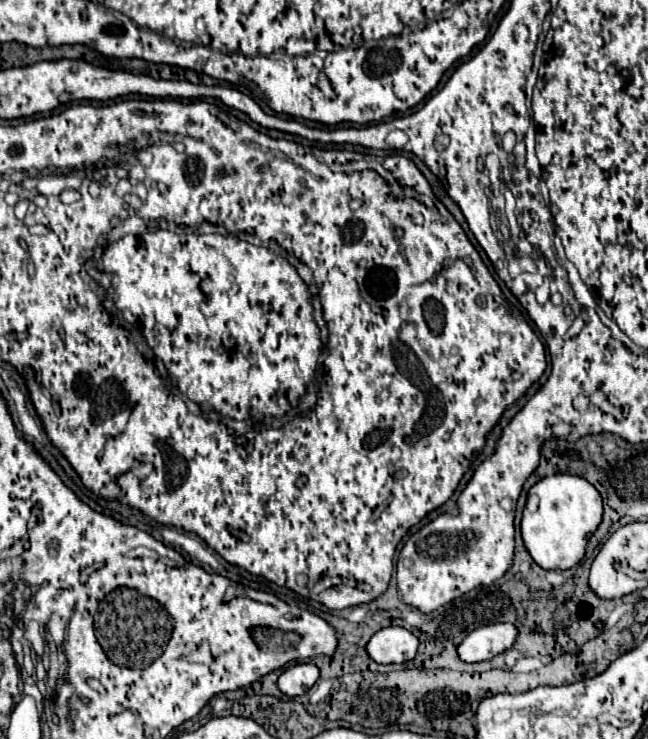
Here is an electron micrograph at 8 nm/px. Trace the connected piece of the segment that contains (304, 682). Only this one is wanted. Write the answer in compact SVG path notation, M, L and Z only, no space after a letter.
M297 663L293 667L287 667L279 675L279 689L289 697L297 697L303 695L307 689L311 689L317 679L319 669L315 663Z

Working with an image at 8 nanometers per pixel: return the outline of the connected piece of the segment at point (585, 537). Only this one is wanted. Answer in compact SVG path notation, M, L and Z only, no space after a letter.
M575 475L543 477L529 489L523 509L521 537L525 549L543 569L571 569L585 555L585 545L599 527L601 513L601 495L587 479Z

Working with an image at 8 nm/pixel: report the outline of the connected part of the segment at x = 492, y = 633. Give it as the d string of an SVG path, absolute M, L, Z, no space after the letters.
M511 623L485 625L485 627L471 631L457 647L457 653L461 661L465 663L487 661L507 651L515 643L515 637L517 637L517 629Z

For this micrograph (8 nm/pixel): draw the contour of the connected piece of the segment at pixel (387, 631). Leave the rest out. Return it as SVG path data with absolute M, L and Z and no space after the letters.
M385 627L377 631L369 643L367 653L375 663L405 663L415 657L419 639L403 627Z

